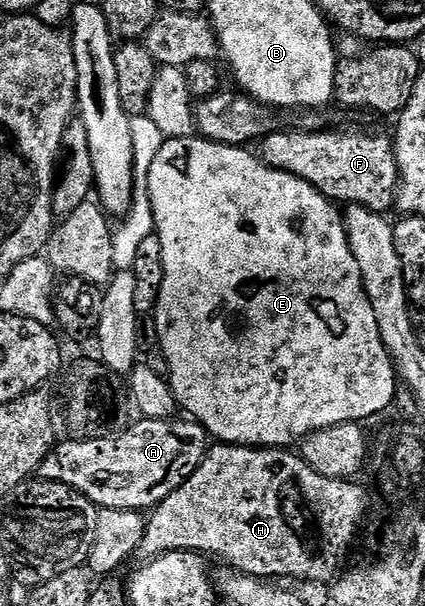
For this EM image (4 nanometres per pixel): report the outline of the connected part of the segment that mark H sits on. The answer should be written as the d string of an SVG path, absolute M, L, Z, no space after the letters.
M211 445L207 449L202 463L192 471L190 478L183 486L178 486L158 507L154 510L154 515L145 523L145 545L151 546L154 552L192 550L201 552L203 555L219 554L222 558L227 558L230 562L235 562L237 569L248 574L256 575L259 578L267 578L269 580L284 580L280 578L289 578L296 580L300 574L310 574L310 570L306 570L306 566L310 566L310 558L306 558L306 554L302 554L302 548L305 541L295 530L291 523L282 526L282 518L278 518L278 498L274 498L274 474L270 474L270 458L262 458L262 454L246 454L246 446L242 450L215 450Z

